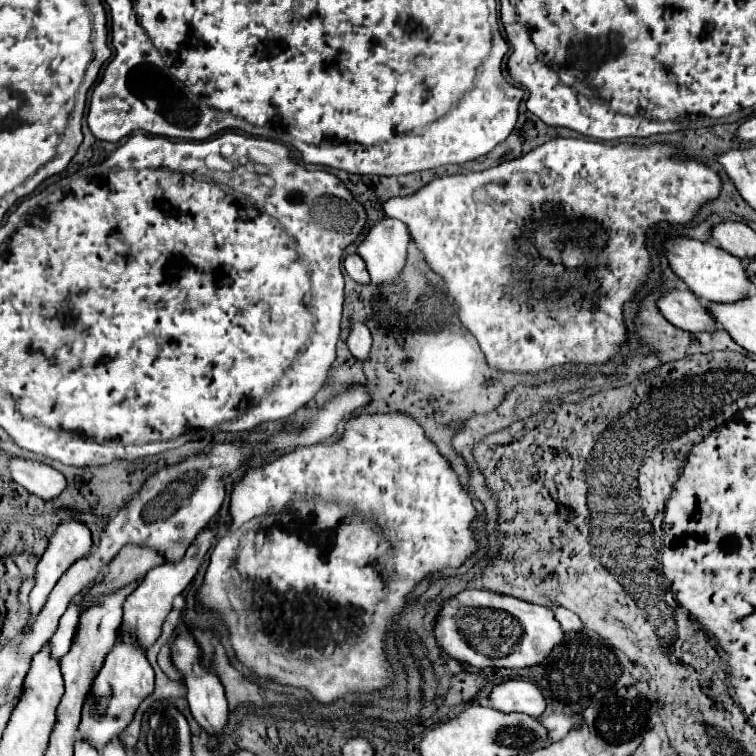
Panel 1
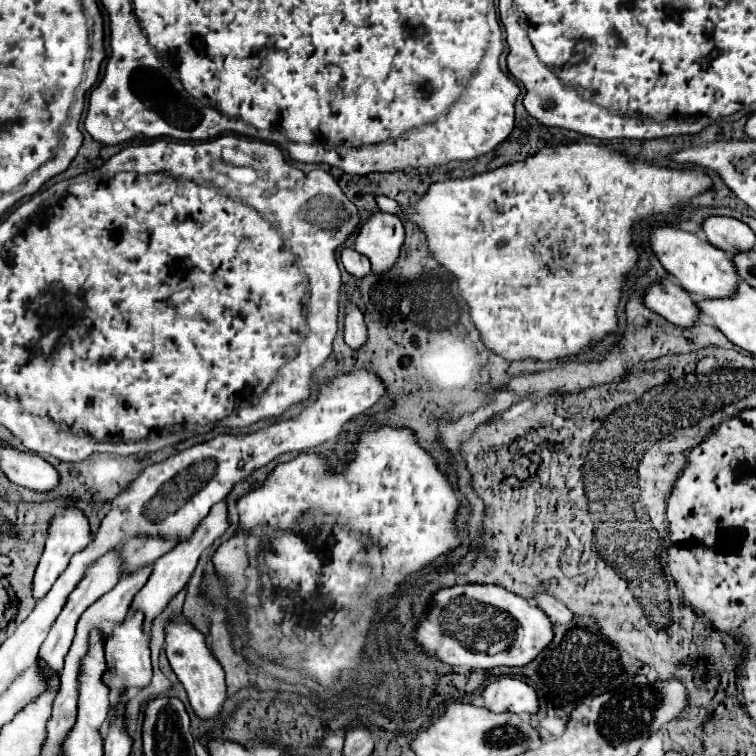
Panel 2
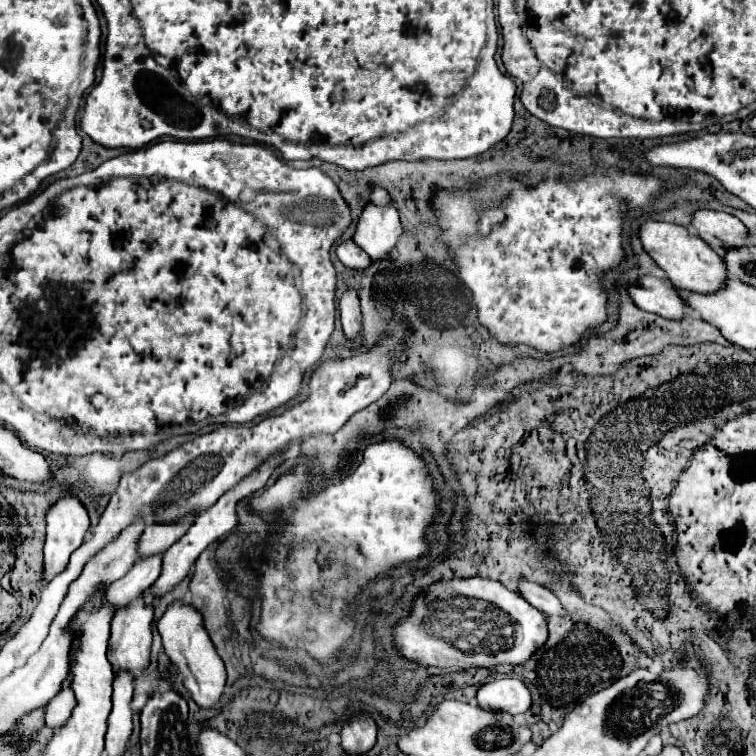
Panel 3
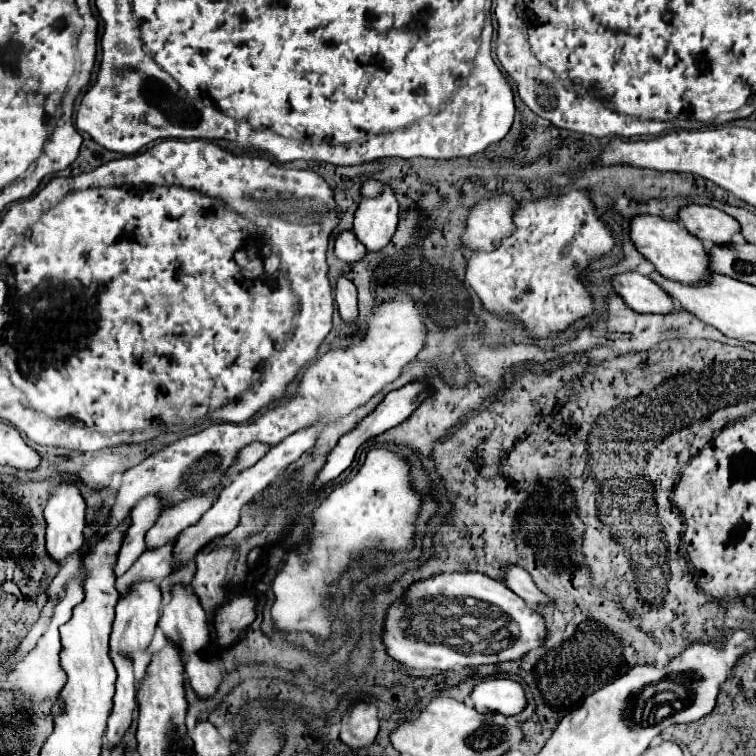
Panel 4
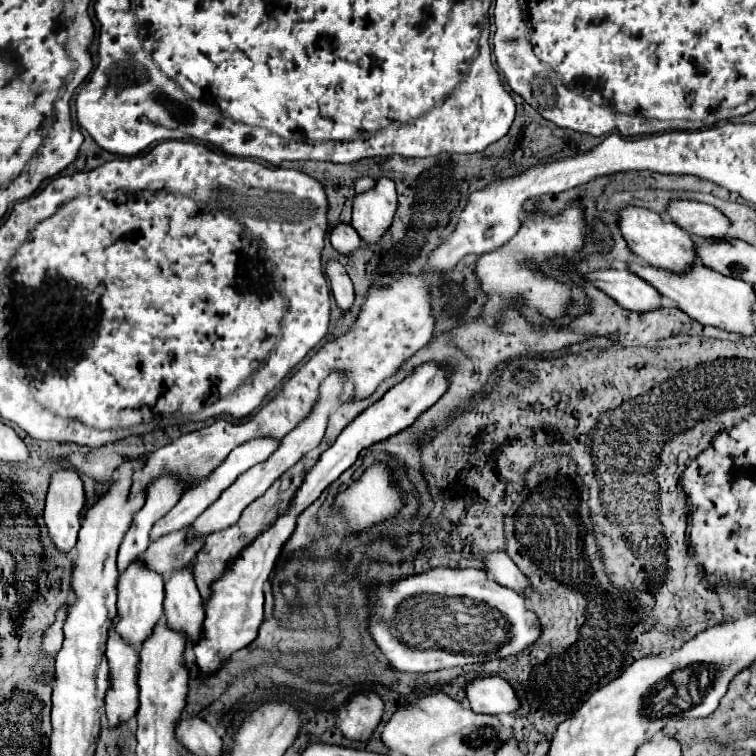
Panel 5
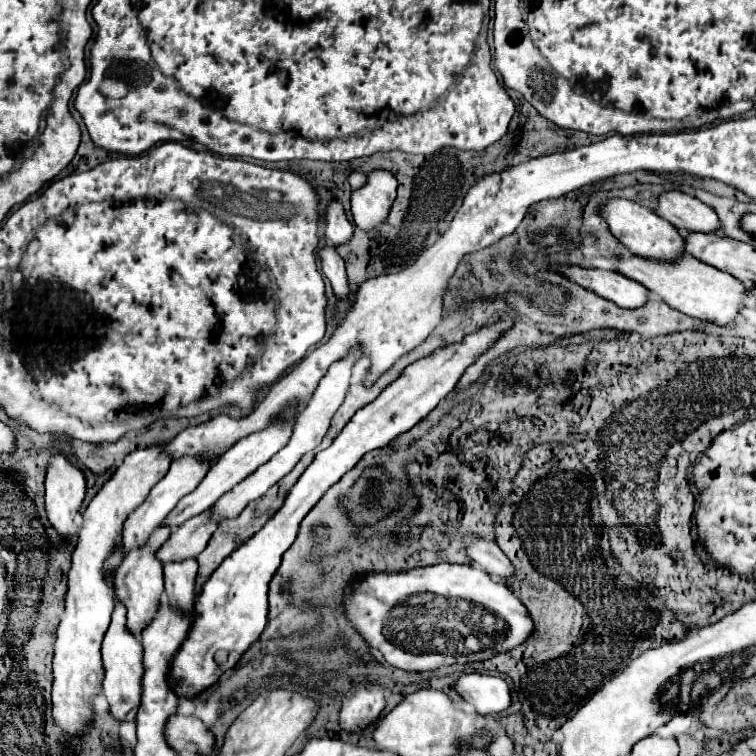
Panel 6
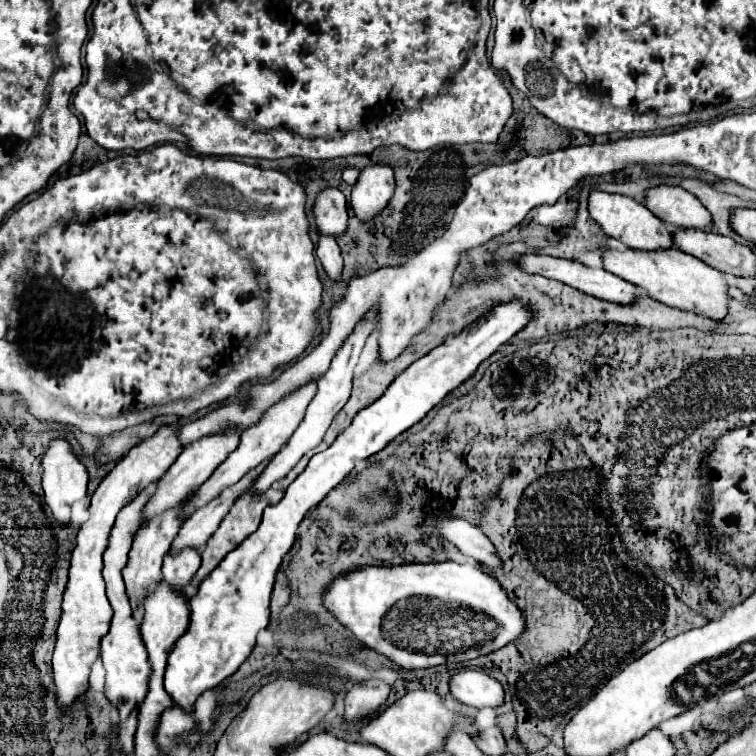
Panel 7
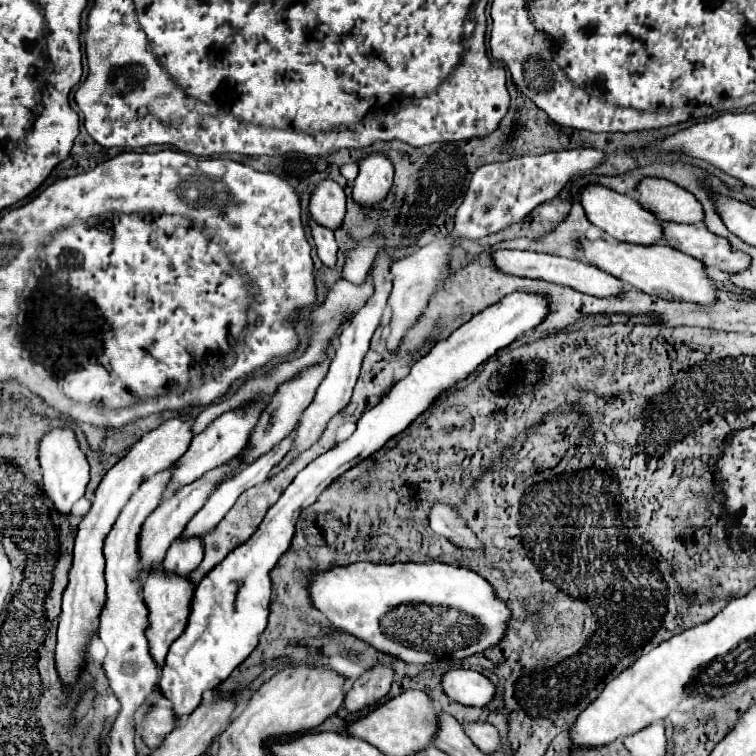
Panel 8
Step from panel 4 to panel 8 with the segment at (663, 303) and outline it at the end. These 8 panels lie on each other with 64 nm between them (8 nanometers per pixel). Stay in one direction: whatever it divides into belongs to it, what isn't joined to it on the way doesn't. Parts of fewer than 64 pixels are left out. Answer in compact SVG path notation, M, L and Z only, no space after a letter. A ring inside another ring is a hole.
M498 250L498 252L494 252L494 264L506 274L518 274L524 278L540 278L546 282L556 282L556 284L562 284L562 286L568 286L568 288L574 288L578 292L598 296L598 298L620 296L626 292L624 284L618 278L610 276L608 272L604 272L592 264L584 264L584 262L570 260L570 258L538 254L538 252L520 252L520 250Z

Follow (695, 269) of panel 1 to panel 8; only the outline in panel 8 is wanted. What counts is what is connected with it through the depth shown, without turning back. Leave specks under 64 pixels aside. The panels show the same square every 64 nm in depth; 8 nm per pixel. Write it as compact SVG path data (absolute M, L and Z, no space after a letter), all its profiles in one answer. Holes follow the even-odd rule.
M590 184L590 186L582 188L580 200L586 210L588 220L594 226L602 228L606 234L610 234L612 238L616 238L620 242L628 242L628 244L640 244L640 246L652 246L652 244L664 242L662 222L652 212L642 208L634 198L630 198L626 194L618 194L606 186Z

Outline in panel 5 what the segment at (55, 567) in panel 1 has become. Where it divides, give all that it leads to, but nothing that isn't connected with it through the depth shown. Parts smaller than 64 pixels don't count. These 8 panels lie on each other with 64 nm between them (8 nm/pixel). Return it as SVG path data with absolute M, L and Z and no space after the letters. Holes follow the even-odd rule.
M64 468L52 474L44 520L58 552L70 552L76 546L84 504L84 488L78 472Z

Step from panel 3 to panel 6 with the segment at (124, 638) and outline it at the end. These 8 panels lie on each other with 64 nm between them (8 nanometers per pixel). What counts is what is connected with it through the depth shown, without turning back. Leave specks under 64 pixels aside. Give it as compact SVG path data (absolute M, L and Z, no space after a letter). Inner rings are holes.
M158 526L152 536L148 538L148 544L144 548L132 550L122 566L116 570L116 596L118 600L126 606L126 630L130 634L134 634L136 638L140 638L142 630L154 620L158 606L160 606L160 596L164 594L164 576L162 576L162 564L158 564L156 560L156 548L160 548L160 544L164 544L164 540L168 540L170 536L170 528Z

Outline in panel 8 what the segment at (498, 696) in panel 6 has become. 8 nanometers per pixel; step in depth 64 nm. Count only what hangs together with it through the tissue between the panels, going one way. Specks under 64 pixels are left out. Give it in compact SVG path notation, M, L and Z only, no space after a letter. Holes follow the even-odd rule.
M450 670L442 678L442 688L444 692L454 700L464 706L478 706L484 708L486 704L492 702L496 688L480 672L474 670Z

